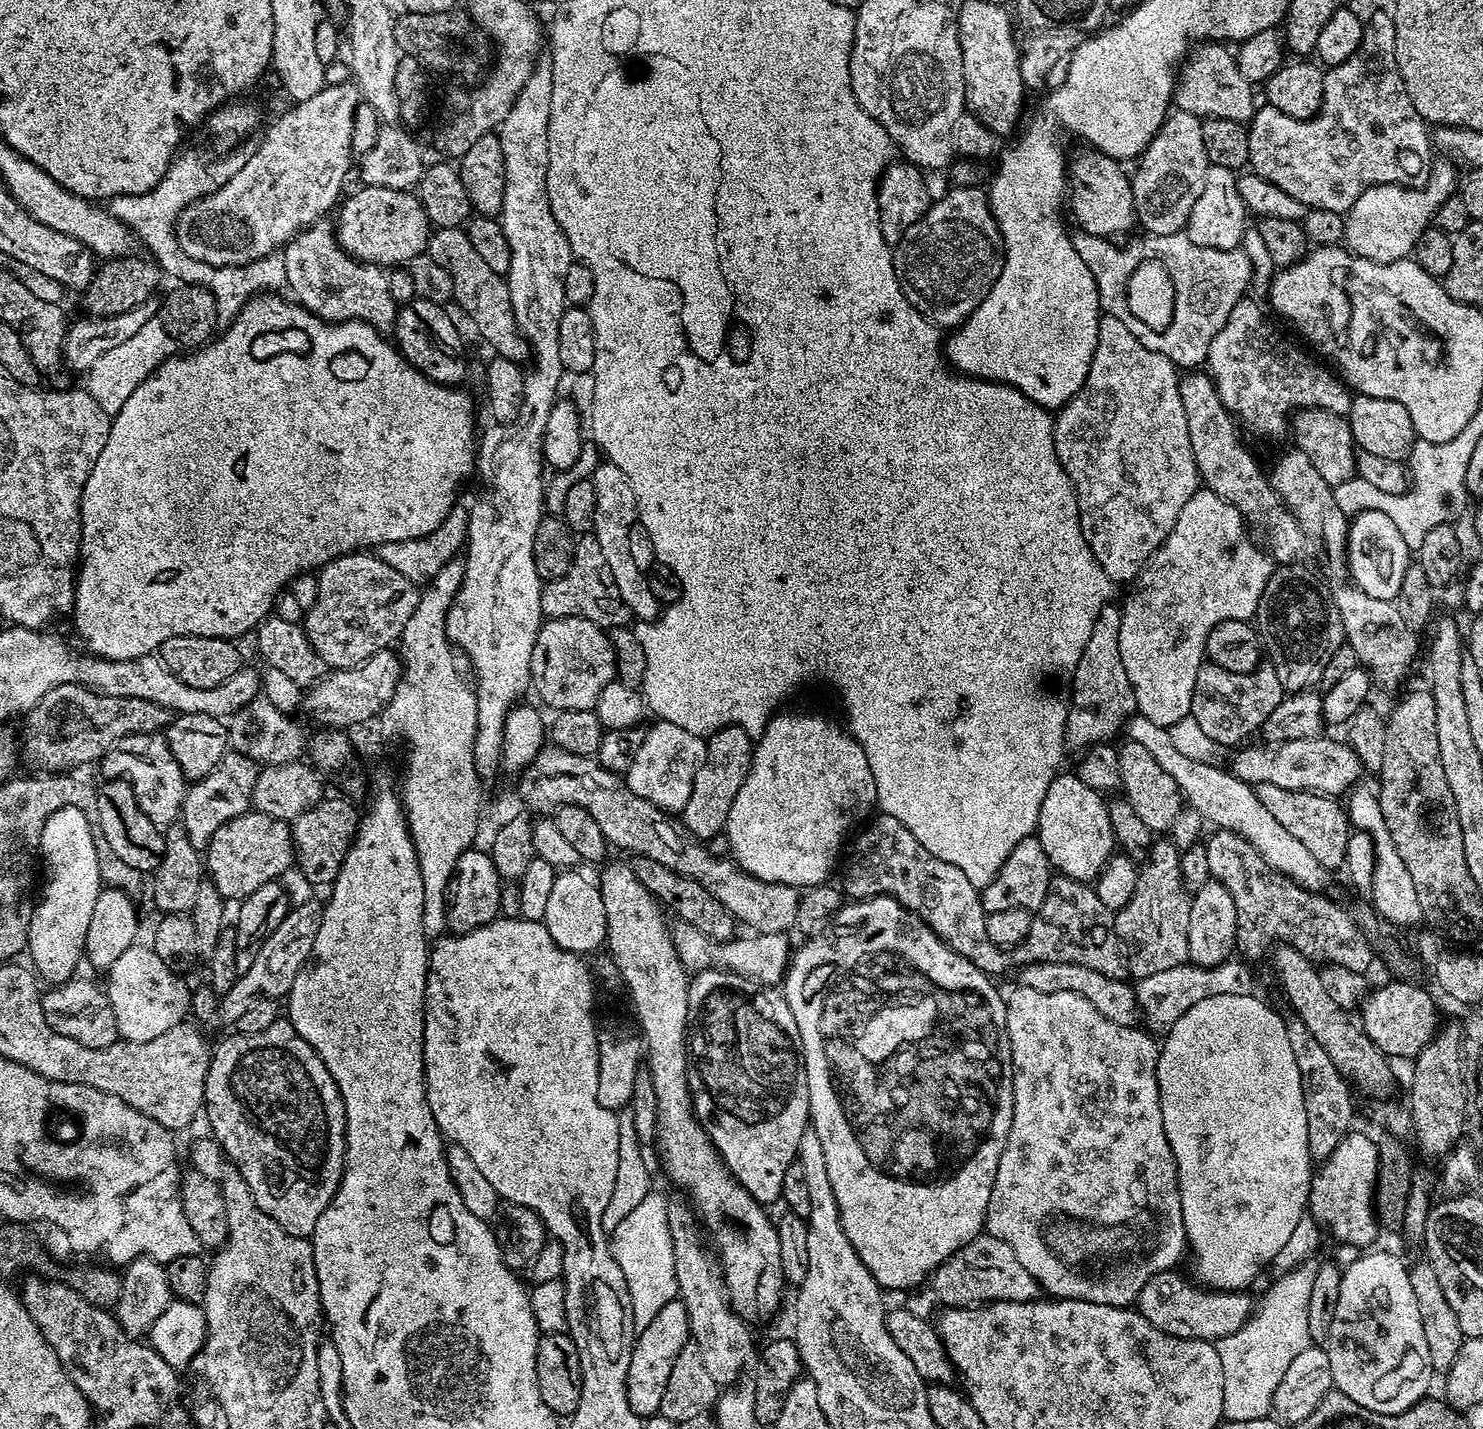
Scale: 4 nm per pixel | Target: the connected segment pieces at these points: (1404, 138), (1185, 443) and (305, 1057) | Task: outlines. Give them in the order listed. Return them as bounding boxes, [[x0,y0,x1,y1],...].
[[1247,11,1434,214],[1052,314,1202,582],[204,1019,348,1237]]

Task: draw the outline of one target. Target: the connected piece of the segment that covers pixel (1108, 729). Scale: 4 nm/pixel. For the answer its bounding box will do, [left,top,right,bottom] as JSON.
[1064,603,1136,750]

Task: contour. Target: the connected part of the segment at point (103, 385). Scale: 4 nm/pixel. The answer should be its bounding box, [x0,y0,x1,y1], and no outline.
[86,318,174,418]

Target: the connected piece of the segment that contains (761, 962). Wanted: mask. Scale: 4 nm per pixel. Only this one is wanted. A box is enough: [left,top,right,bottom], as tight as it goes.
[670,918,790,987]

